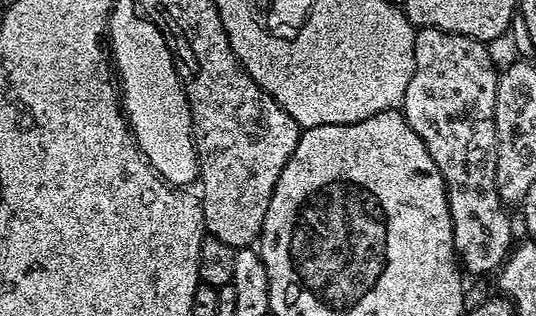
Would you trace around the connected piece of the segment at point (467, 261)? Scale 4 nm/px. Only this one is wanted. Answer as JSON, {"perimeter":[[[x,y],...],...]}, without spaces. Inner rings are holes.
{"perimeter":[[[429,26],[419,27],[412,47],[412,75],[410,84],[406,84],[402,107],[404,119],[410,124],[410,128],[414,128],[414,132],[418,132],[418,136],[426,144],[426,152],[430,152],[434,164],[438,164],[438,172],[442,172],[454,232],[456,257],[469,275],[499,271],[507,262],[514,245],[512,222],[504,211],[507,210],[506,203],[498,196],[496,183],[494,104],[498,66],[492,63],[492,54],[488,50],[491,49],[485,43],[470,36]]]}

